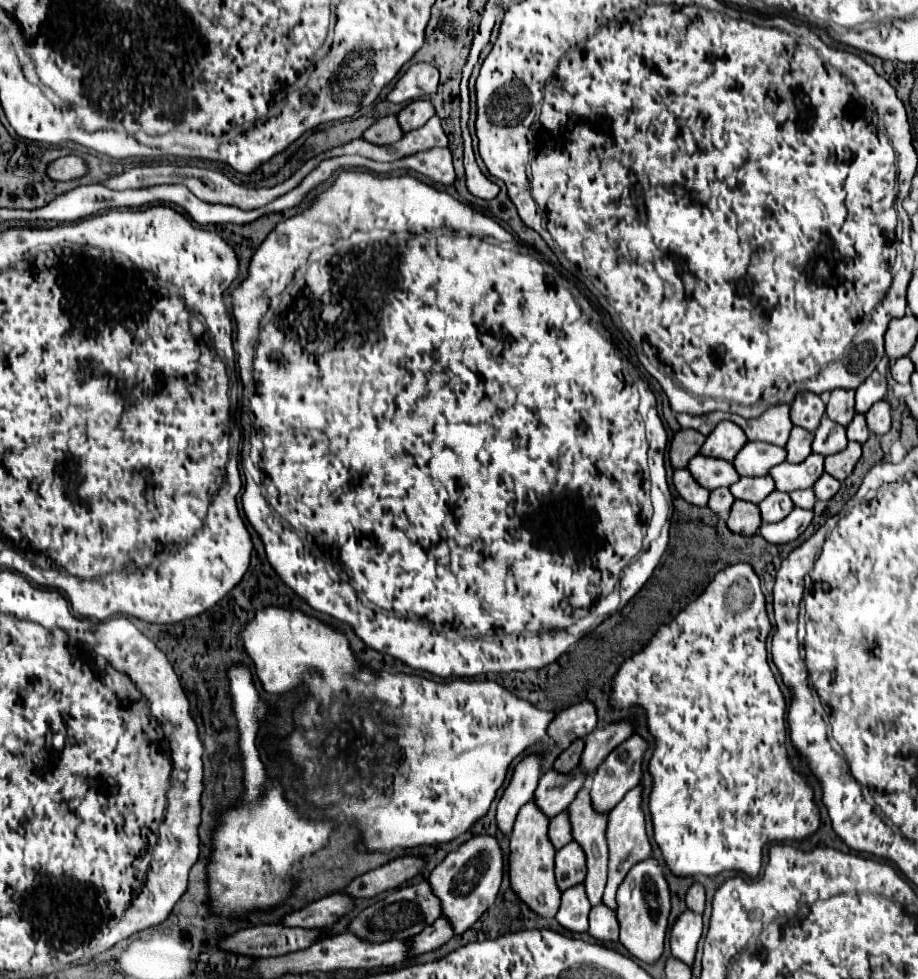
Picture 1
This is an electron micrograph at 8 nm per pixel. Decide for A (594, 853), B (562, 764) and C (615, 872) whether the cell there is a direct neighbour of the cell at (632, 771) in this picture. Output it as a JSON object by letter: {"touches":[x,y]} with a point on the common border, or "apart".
{"A":{"touches":[592,806]},"B":"apart","C":{"touches":[623,797]}}

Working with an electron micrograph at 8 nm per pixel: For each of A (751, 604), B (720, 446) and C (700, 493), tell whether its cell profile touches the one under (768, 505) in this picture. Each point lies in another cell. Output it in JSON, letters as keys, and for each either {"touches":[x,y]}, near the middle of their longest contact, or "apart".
{"A":"apart","B":"apart","C":"apart"}

